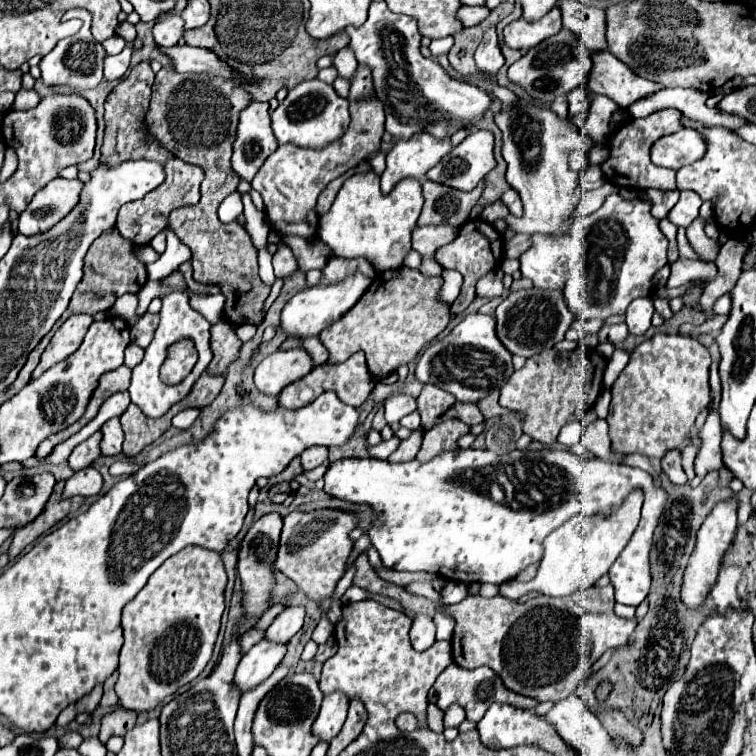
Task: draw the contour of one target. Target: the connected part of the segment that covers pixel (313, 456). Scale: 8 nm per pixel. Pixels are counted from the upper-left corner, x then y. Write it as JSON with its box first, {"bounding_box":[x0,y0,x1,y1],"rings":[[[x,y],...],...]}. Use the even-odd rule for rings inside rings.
{"bounding_box":[301,446,329,470],"rings":[[[313,446],[313,448],[307,448],[303,454],[301,454],[301,464],[305,470],[311,470],[319,464],[323,464],[327,460],[327,454],[329,454],[329,448],[325,446]]]}

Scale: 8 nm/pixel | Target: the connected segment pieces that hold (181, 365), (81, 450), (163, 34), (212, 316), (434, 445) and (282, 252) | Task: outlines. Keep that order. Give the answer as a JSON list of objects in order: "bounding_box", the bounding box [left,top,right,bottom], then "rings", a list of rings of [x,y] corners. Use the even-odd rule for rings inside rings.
[{"bounding_box":[161,338,197,384],"rings":[[[183,338],[183,340],[171,344],[167,358],[161,366],[161,380],[165,384],[181,382],[193,370],[195,362],[197,362],[197,350],[195,350],[193,340]]]},{"bounding_box":[69,430,103,472],"rings":[[[97,430],[89,440],[81,442],[79,446],[73,448],[73,452],[71,452],[73,465],[69,465],[72,470],[79,472],[83,468],[89,468],[101,456],[101,438],[103,438],[103,432]]]},{"bounding_box":[153,14,183,46],"rings":[[[171,14],[153,26],[153,38],[159,46],[175,46],[183,32],[183,18],[179,14]]]},{"bounding_box":[191,294,225,326],"rings":[[[191,294],[191,306],[197,312],[201,312],[213,326],[217,322],[225,322],[225,316],[223,316],[225,296],[223,294],[213,294],[213,296],[195,296],[195,294]]]},{"bounding_box":[417,420,469,462],"rings":[[[445,420],[445,422],[433,426],[423,436],[423,444],[417,454],[417,460],[429,462],[429,460],[433,460],[433,456],[437,456],[441,452],[457,452],[459,450],[457,440],[465,434],[469,434],[469,426],[465,422]]]},{"bounding_box":[273,242,297,278],"rings":[[[285,242],[277,244],[277,252],[273,254],[273,268],[275,268],[277,278],[287,278],[289,274],[293,274],[297,270],[295,256]]]}]

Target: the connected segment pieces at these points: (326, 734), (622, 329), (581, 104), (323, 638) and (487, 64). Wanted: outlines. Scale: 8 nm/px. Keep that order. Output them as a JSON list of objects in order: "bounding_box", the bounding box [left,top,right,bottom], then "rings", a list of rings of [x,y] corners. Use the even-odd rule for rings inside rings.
[{"bounding_box":[311,692,349,742],"rings":[[[333,692],[323,698],[321,712],[311,728],[313,734],[321,742],[331,742],[339,734],[339,730],[345,722],[345,716],[347,716],[347,706],[349,706],[349,698],[345,698],[343,694]]]},{"bounding_box":[599,324,629,344],"rings":[[[617,324],[617,326],[603,326],[599,330],[599,344],[603,342],[613,342],[613,344],[621,344],[627,336],[629,336],[629,330],[627,330],[627,324]]]},{"bounding_box":[567,88,589,116],"rings":[[[577,88],[577,90],[571,90],[567,94],[567,100],[569,100],[569,114],[571,116],[587,116],[587,110],[589,110],[589,94],[585,88]]]},{"bounding_box":[313,616,333,644],"rings":[[[323,616],[323,618],[319,620],[319,624],[317,624],[317,628],[313,630],[313,640],[315,640],[317,644],[325,644],[325,642],[329,640],[331,632],[333,632],[333,624],[329,622],[329,618]]]},{"bounding_box":[475,28,505,74],"rings":[[[495,28],[485,32],[485,38],[475,52],[475,62],[477,62],[477,68],[481,72],[489,72],[489,74],[497,74],[501,70],[501,66],[505,64],[505,58],[499,50]]]}]

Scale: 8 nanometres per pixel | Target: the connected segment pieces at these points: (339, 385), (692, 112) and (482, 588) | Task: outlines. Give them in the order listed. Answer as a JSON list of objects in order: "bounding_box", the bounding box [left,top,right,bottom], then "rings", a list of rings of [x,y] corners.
[{"bounding_box":[279,352,375,410],"rings":[[[355,352],[349,360],[341,362],[341,364],[321,364],[321,366],[315,366],[307,376],[303,376],[301,380],[289,384],[281,394],[279,394],[279,408],[285,408],[285,410],[297,410],[297,408],[303,408],[307,406],[309,402],[313,402],[319,394],[327,392],[327,390],[333,390],[341,402],[349,404],[349,406],[361,406],[367,396],[371,394],[375,382],[373,378],[369,378],[369,372],[367,372],[367,366],[365,366],[365,354],[363,352]]]},{"bounding_box":[629,88,749,132],"rings":[[[671,88],[671,90],[657,90],[655,94],[649,94],[645,98],[639,98],[629,106],[629,114],[633,118],[645,118],[657,110],[665,108],[675,108],[683,112],[685,118],[701,122],[703,126],[723,126],[731,132],[737,132],[741,126],[749,124],[745,118],[725,114],[717,108],[707,108],[705,98],[709,94],[699,92],[699,90],[689,90],[689,88]]]},{"bounding_box":[467,582,499,598],"rings":[[[481,582],[477,594],[467,592],[467,596],[483,596],[483,598],[489,598],[489,596],[495,596],[495,594],[499,594],[499,584],[489,584],[489,582]]]}]

